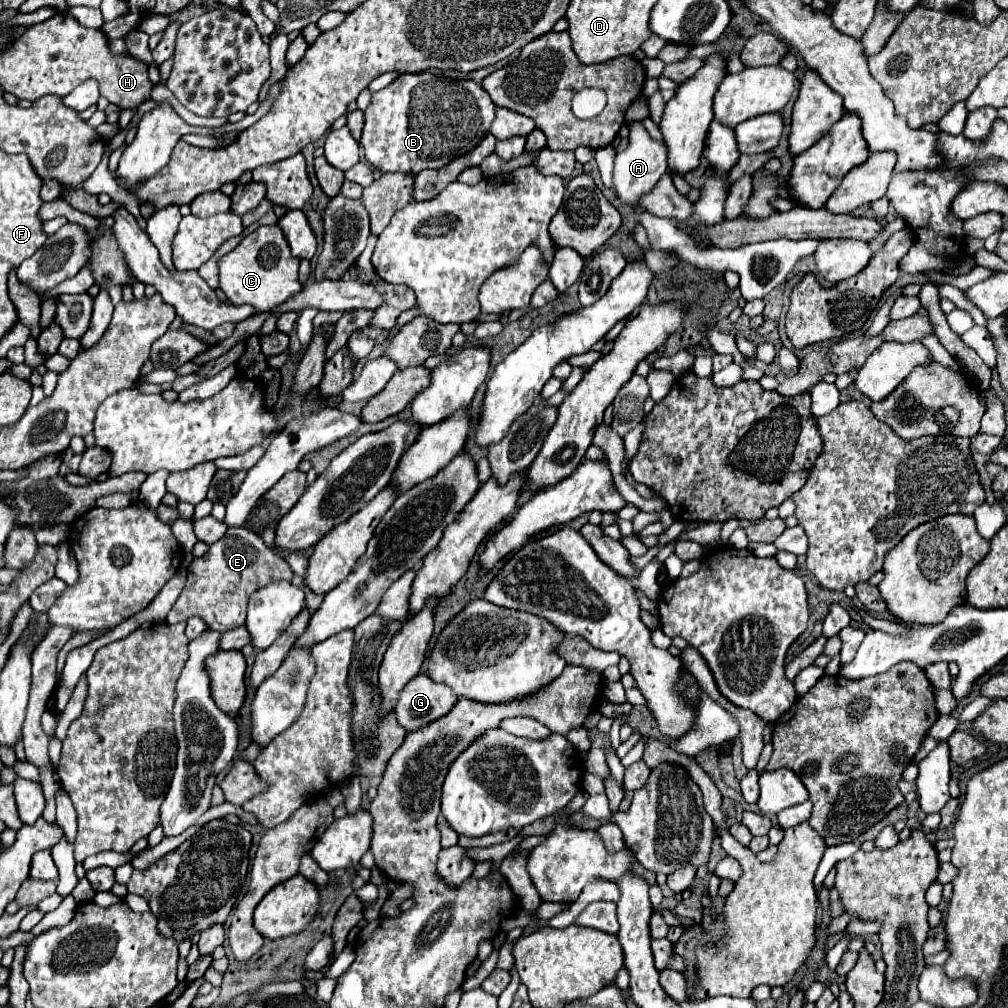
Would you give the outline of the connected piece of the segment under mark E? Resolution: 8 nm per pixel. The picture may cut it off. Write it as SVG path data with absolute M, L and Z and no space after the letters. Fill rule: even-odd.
M230 527L216 543L210 545L208 553L200 559L194 559L188 567L188 581L174 603L172 611L168 613L168 623L180 623L194 615L202 617L210 629L228 631L244 625L246 619L246 601L248 595L272 581L292 579L290 565L274 555L266 545L264 539L246 527Z

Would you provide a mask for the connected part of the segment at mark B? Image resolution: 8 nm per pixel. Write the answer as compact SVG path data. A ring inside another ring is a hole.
M430 71L426 73L402 73L388 87L376 91L368 109L364 111L364 129L360 145L372 167L382 171L400 171L400 173L420 173L424 169L440 169L452 159L468 153L476 143L490 131L496 105L490 95L472 79L448 79L436 77Z

